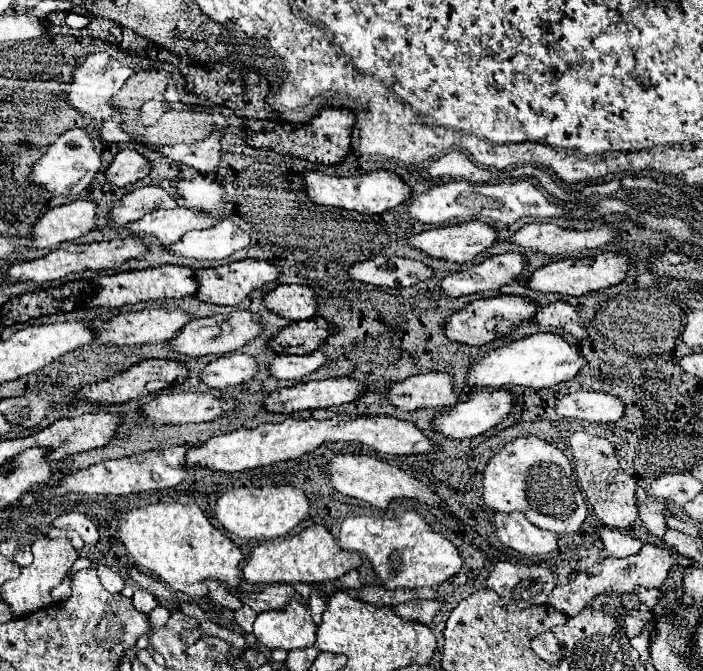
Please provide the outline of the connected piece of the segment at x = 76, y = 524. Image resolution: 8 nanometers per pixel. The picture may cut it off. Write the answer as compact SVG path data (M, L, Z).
M69 512L69 514L63 514L59 516L55 522L53 522L55 528L63 528L63 530L75 530L85 544L97 544L99 540L99 532L95 528L95 524L85 516L85 514L77 514L77 512Z

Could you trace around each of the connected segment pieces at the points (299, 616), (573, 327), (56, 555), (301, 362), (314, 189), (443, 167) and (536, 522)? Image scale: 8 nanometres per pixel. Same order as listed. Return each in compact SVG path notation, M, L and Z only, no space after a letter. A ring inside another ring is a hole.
M291 606L283 614L263 612L253 624L257 648L261 650L295 650L309 648L315 642L315 624L307 606Z
M555 302L555 304L549 304L549 306L541 308L531 318L531 322L537 324L537 326L543 326L543 328L565 330L567 334L575 336L577 340L583 340L583 336L587 336L585 328L583 328L583 322L577 316L577 310L567 302Z
M39 538L33 542L33 564L23 568L21 570L21 576L11 580L11 582L5 582L1 586L1 600L11 608L11 614L13 618L23 618L35 610L41 610L41 608L47 608L53 598L51 598L51 590L55 586L61 584L63 576L73 576L75 572L83 570L83 568L91 568L93 562L87 560L87 558L79 558L79 552L71 546L69 540L59 540L59 538ZM77 560L77 562L75 562ZM75 562L75 564L73 564ZM69 570L69 572L67 572Z
M311 352L305 356L277 356L269 362L269 376L277 380L299 380L313 370L317 370L321 364L325 364L325 354Z
M377 170L363 176L349 176L349 178L337 178L327 176L323 172L305 172L303 174L303 186L311 202L321 206L339 206L341 210L355 210L365 214L381 214L409 198L409 186L393 172ZM339 202L339 204L337 204Z
M455 150L441 156L439 160L435 160L427 168L427 172L433 178L463 178L463 180L469 180L469 182L475 182L475 184L493 180L493 174L489 170L475 166L465 154L455 152Z
M563 426L559 444L549 444L539 436L521 436L503 446L483 470L483 500L493 512L521 510L533 526L555 534L577 532L587 516L587 504L575 482L571 464L571 434L579 426Z

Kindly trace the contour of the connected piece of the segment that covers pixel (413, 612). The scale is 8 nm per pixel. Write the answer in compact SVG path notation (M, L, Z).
M411 600L407 604L395 606L393 612L399 618L403 618L403 620L411 620L411 622L419 622L419 624L429 624L439 608L441 608L439 600Z

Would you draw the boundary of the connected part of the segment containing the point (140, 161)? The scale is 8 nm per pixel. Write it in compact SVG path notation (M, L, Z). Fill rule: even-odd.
M125 148L115 154L113 162L105 170L105 178L107 182L123 188L135 184L137 180L143 180L149 172L151 172L151 162L141 152Z

